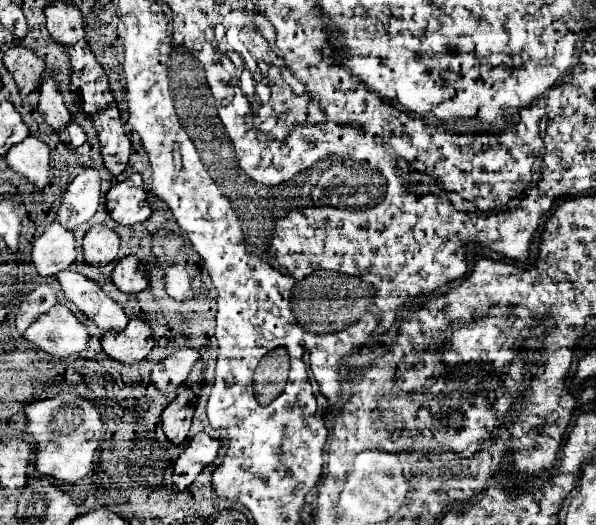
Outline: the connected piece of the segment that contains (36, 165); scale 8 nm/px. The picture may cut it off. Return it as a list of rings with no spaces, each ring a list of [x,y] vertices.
[[[35,136],[15,144],[7,156],[7,166],[25,176],[37,190],[43,190],[49,178],[49,146]]]

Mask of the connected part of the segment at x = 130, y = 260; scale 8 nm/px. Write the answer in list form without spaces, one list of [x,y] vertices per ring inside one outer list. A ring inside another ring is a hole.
[[[133,256],[123,258],[121,262],[115,264],[113,274],[111,274],[113,284],[127,294],[137,294],[147,288],[149,284],[149,272],[147,268]]]

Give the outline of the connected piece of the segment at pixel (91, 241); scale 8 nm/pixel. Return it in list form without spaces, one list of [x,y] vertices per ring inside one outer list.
[[[93,226],[83,238],[83,258],[89,266],[107,266],[117,258],[119,236],[107,226]]]

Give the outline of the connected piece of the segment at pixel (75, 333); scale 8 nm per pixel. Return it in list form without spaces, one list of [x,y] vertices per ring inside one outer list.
[[[57,304],[49,312],[41,314],[23,336],[53,358],[77,354],[85,350],[87,342],[91,340],[87,326],[81,324],[77,316],[63,304]]]

